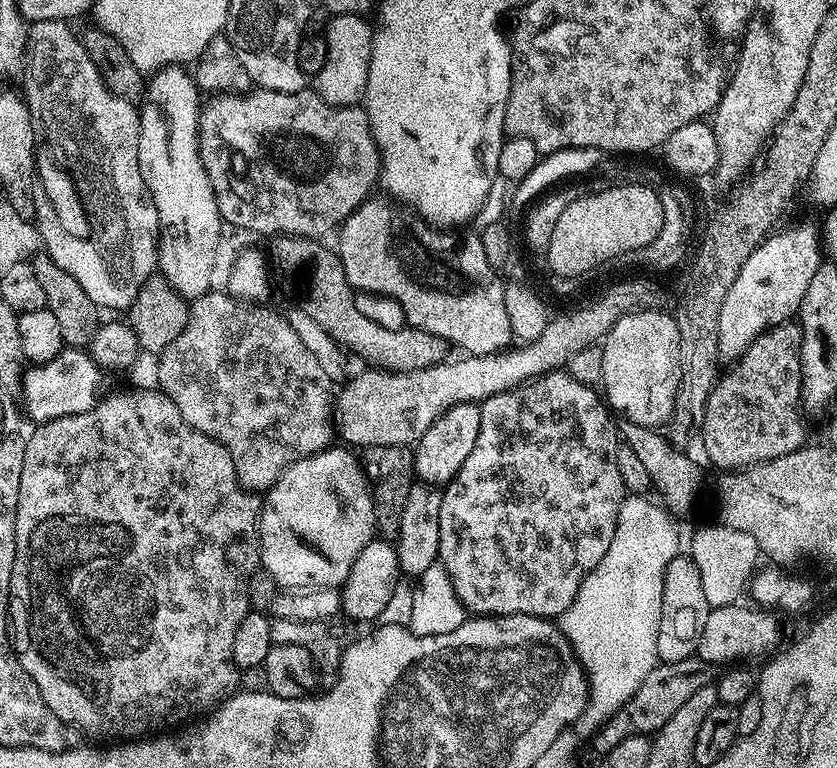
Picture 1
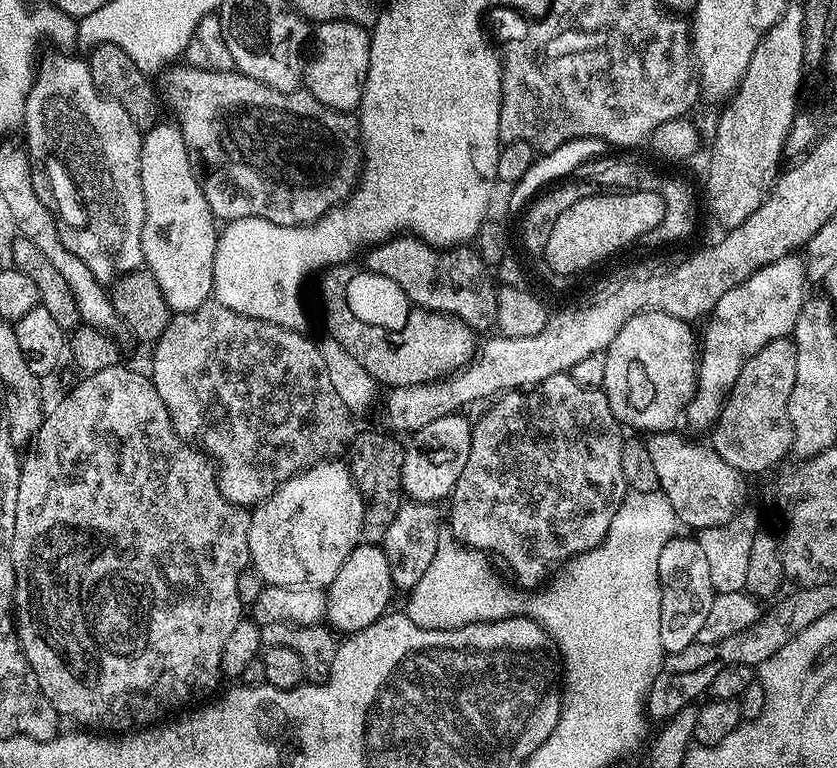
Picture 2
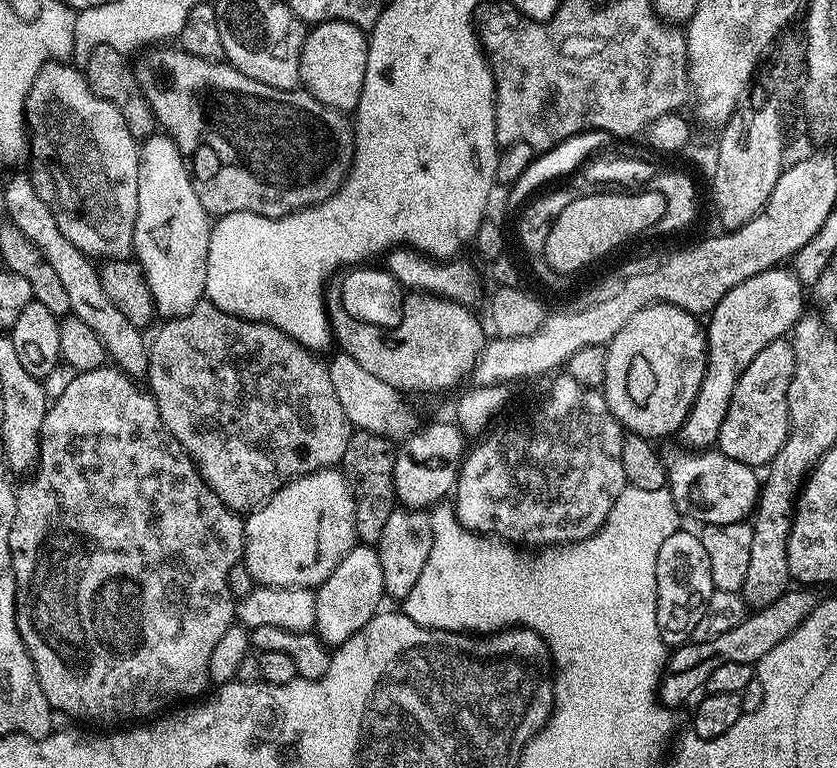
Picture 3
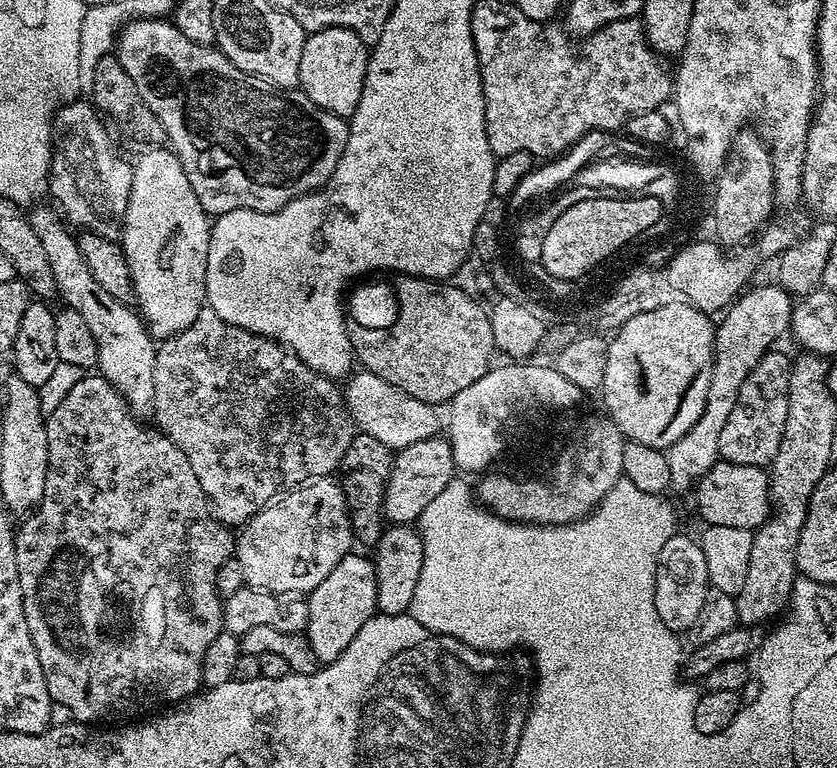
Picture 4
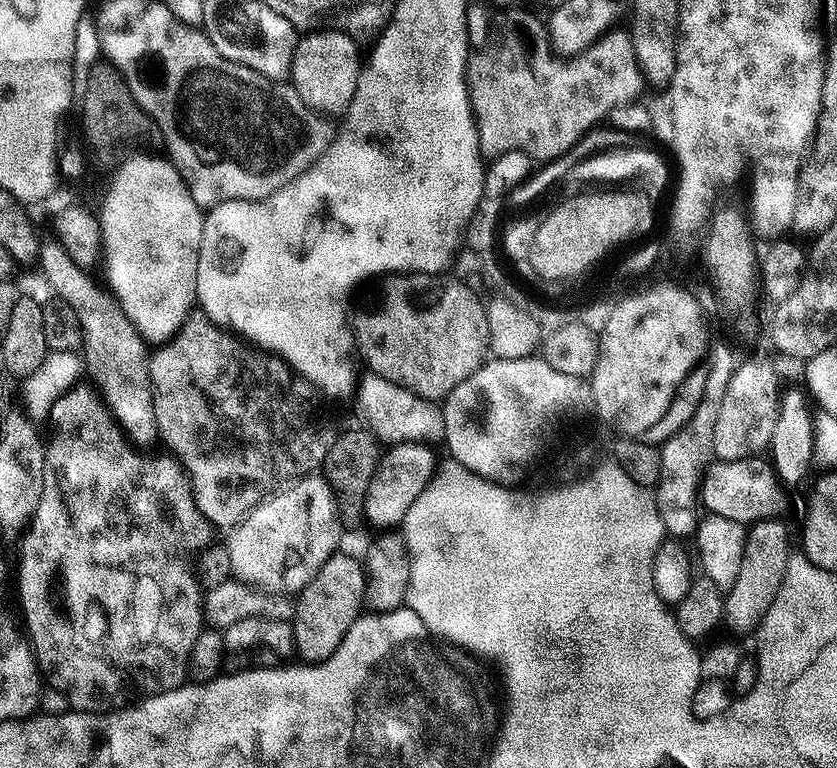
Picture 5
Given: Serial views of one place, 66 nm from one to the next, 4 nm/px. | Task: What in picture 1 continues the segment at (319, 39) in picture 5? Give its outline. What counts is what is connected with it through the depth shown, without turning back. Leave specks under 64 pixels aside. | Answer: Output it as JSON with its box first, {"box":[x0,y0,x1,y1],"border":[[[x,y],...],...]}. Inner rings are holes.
{"box":[314,15,373,106],"border":[[[333,15],[324,32],[324,61],[316,72],[314,91],[328,104],[352,106],[363,97],[370,74],[373,25],[363,15]]]}

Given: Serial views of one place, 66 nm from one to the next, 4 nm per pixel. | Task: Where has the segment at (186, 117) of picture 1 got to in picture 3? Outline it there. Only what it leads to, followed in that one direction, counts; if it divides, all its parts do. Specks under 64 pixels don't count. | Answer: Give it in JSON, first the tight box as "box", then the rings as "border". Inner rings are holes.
{"box":[132,135,211,317],"border":[[[168,135],[149,136],[140,144],[138,212],[132,246],[161,317],[185,316],[205,299],[206,258],[211,233],[208,211],[202,202],[198,202],[184,155]]]}

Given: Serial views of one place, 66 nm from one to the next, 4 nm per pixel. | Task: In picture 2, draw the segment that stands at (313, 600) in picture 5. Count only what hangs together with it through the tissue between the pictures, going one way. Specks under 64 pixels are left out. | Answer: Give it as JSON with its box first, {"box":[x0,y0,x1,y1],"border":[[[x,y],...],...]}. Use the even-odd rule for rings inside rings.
{"box":[326,543,394,634],"border":[[[358,543],[346,562],[334,574],[334,582],[327,586],[326,620],[337,633],[351,634],[370,626],[389,611],[394,589],[390,578],[390,564],[379,544]]]}

